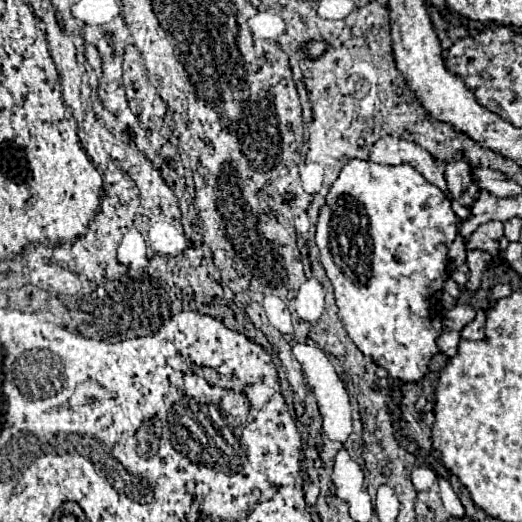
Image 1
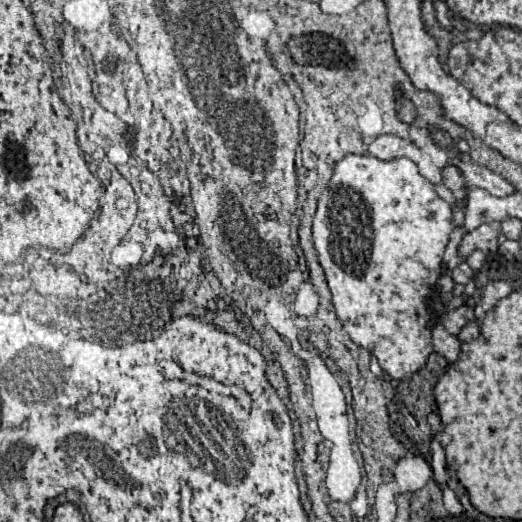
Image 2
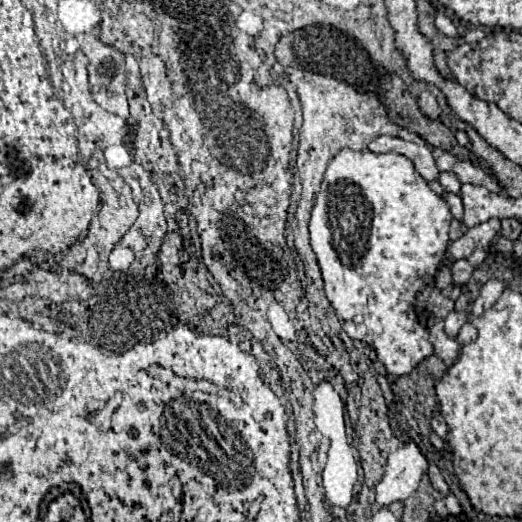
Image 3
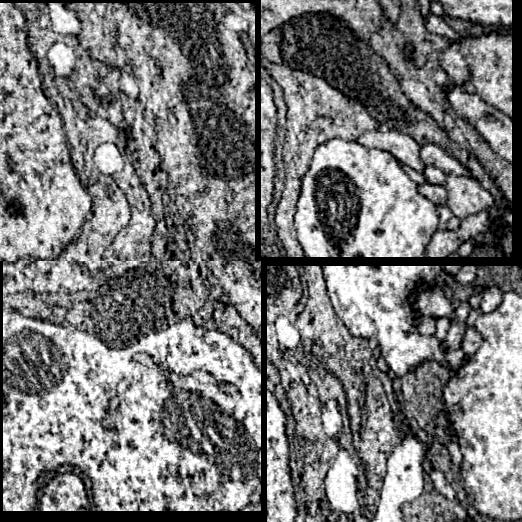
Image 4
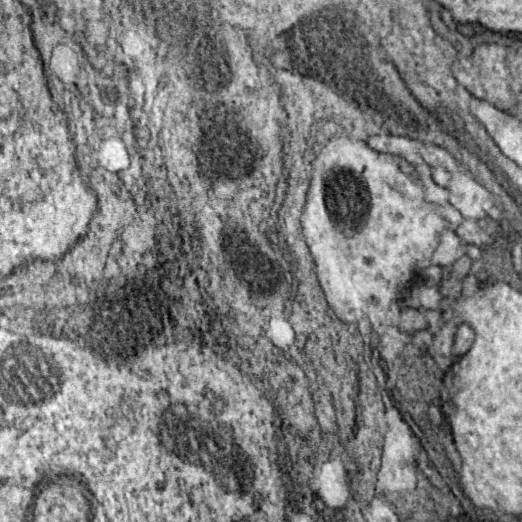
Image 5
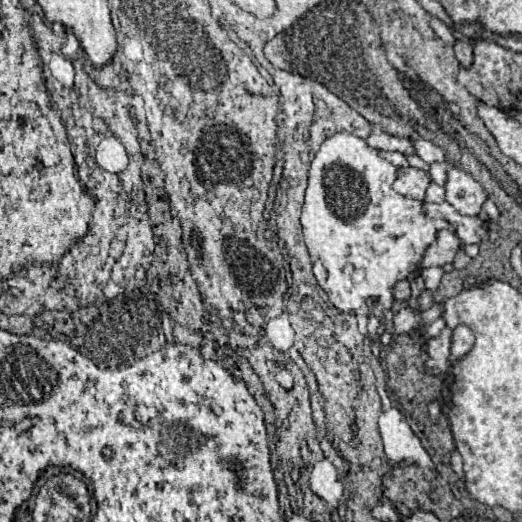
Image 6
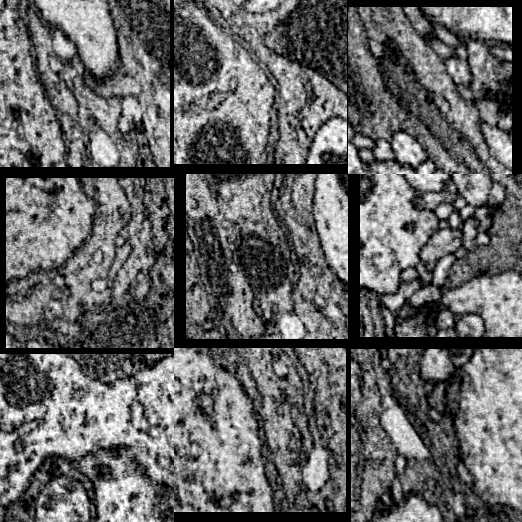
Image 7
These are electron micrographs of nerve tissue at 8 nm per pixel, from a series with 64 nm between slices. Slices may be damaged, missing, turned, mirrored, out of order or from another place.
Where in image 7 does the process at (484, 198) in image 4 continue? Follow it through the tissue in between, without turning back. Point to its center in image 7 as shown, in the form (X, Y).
(473, 183)

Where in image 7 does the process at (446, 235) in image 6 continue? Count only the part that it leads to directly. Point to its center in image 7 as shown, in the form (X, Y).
(448, 241)

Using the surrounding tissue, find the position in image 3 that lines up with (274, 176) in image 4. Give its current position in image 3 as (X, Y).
(284, 181)

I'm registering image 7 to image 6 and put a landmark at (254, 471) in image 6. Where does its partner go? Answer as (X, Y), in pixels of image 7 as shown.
(251, 461)

